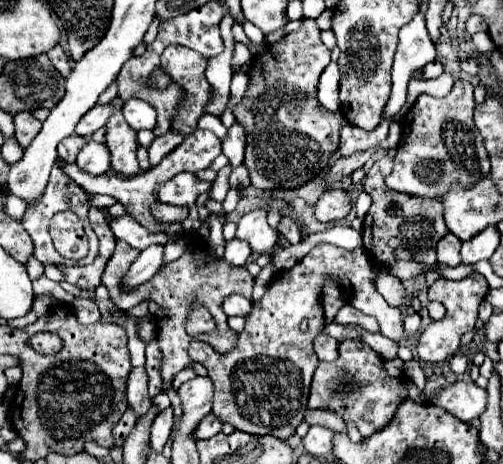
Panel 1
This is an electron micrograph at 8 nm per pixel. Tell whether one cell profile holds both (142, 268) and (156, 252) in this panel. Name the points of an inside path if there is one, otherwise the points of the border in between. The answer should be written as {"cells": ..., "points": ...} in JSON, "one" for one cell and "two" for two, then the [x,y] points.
{"cells":"one","points":[[147,260]]}

